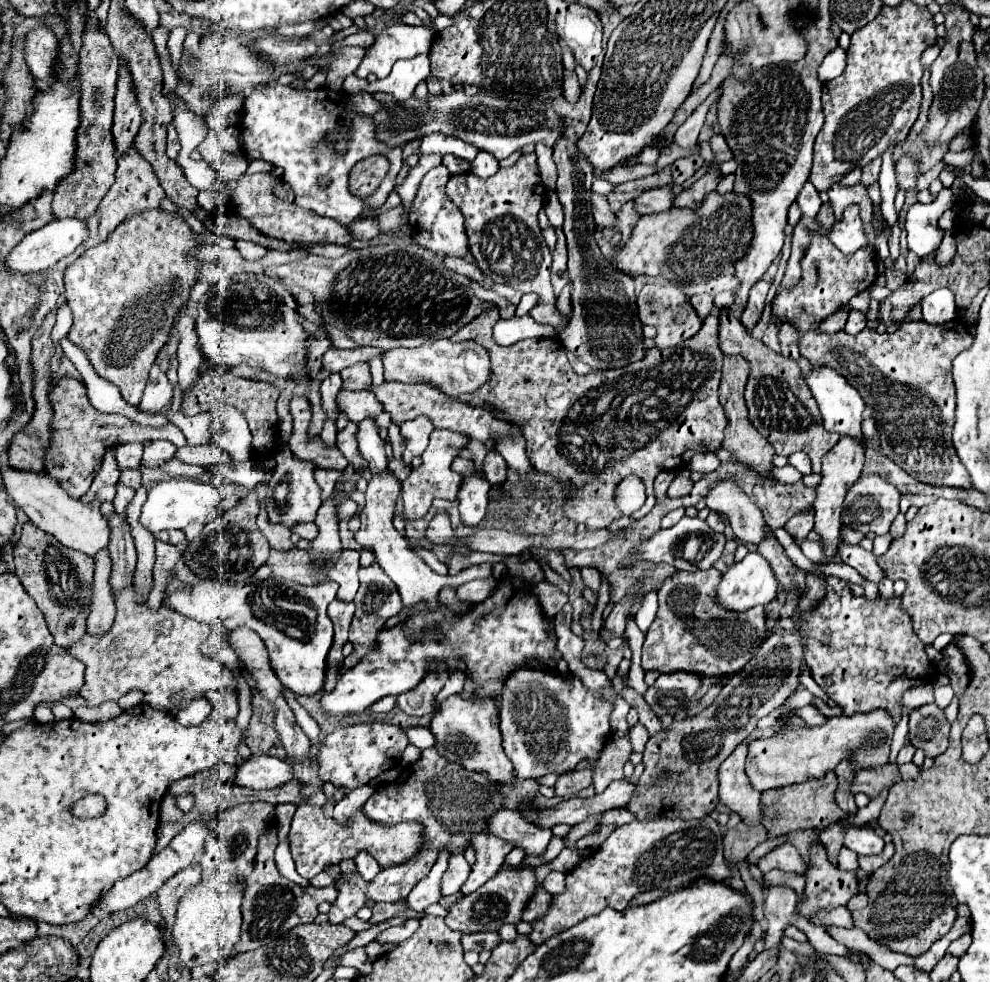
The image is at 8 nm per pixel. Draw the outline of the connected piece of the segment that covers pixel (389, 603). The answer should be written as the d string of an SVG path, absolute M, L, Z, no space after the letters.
M376 563L360 569L358 577L360 577L360 589L354 597L356 611L354 611L354 619L350 627L350 643L354 645L354 651L344 658L343 667L346 669L356 665L358 659L362 659L372 649L372 645L376 643L376 635L384 627L384 623L402 611L402 601L400 601L400 593L396 585L390 581L390 577L386 577L386 573Z

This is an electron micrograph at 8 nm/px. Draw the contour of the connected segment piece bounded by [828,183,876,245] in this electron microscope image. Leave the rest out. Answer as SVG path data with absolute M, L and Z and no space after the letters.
M858 183L854 187L842 187L842 185L832 185L828 189L828 197L830 197L830 203L832 203L832 209L834 209L834 215L836 219L842 219L842 213L848 205L852 203L858 203L860 209L862 209L862 221L864 221L864 227L866 227L866 235L870 237L870 243L874 245L876 241L876 235L874 235L874 229L872 229L872 201L868 197L868 193L864 191L864 187Z

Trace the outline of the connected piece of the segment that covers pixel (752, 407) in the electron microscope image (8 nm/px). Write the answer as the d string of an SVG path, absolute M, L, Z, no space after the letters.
M732 311L720 313L720 349L724 355L742 355L750 363L750 375L746 383L746 405L752 425L764 435L778 455L792 455L804 451L812 461L812 473L820 473L820 461L840 439L838 433L828 433L822 425L818 405L800 377L800 367L796 361L786 359L770 351L762 341L754 339L740 319Z

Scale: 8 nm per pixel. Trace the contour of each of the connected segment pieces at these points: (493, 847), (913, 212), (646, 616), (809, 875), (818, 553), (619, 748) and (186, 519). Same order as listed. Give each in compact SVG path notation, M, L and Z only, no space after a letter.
M482 831L470 839L468 847L472 847L476 851L476 863L472 867L470 877L460 889L462 895L474 893L474 889L482 887L490 877L494 877L494 873L498 873L498 869L504 865L506 855L516 845L510 841L502 841L500 837L492 835L490 831Z
M942 189L936 201L922 205L914 203L904 221L904 229L908 233L908 249L912 249L918 257L930 255L934 249L940 247L944 231L938 227L938 217L950 209L954 203L952 189Z
M655 591L642 596L643 601L636 614L635 622L643 634L646 634L654 621L658 609L658 597Z
M818 843L810 849L812 867L806 871L806 891L798 901L802 915L812 915L820 909L834 909L846 905L858 893L854 871L840 871L826 859L824 847Z
M812 531L804 541L796 541L794 543L802 549L802 553L810 559L810 561L820 561L822 559L822 545L820 545L820 537L816 535L816 531Z
M628 735L622 737L622 739L616 737L616 739L610 739L604 745L600 757L594 763L590 763L590 765L582 763L580 769L592 769L594 789L596 789L596 793L602 793L612 781L624 777L622 769L624 769L626 761L628 761L630 753L632 753L632 745L630 745Z
M170 479L154 485L148 491L148 499L142 505L140 525L144 525L150 533L158 533L164 529L186 529L190 523L210 523L216 519L220 503L220 491L210 483L196 483L192 479Z

